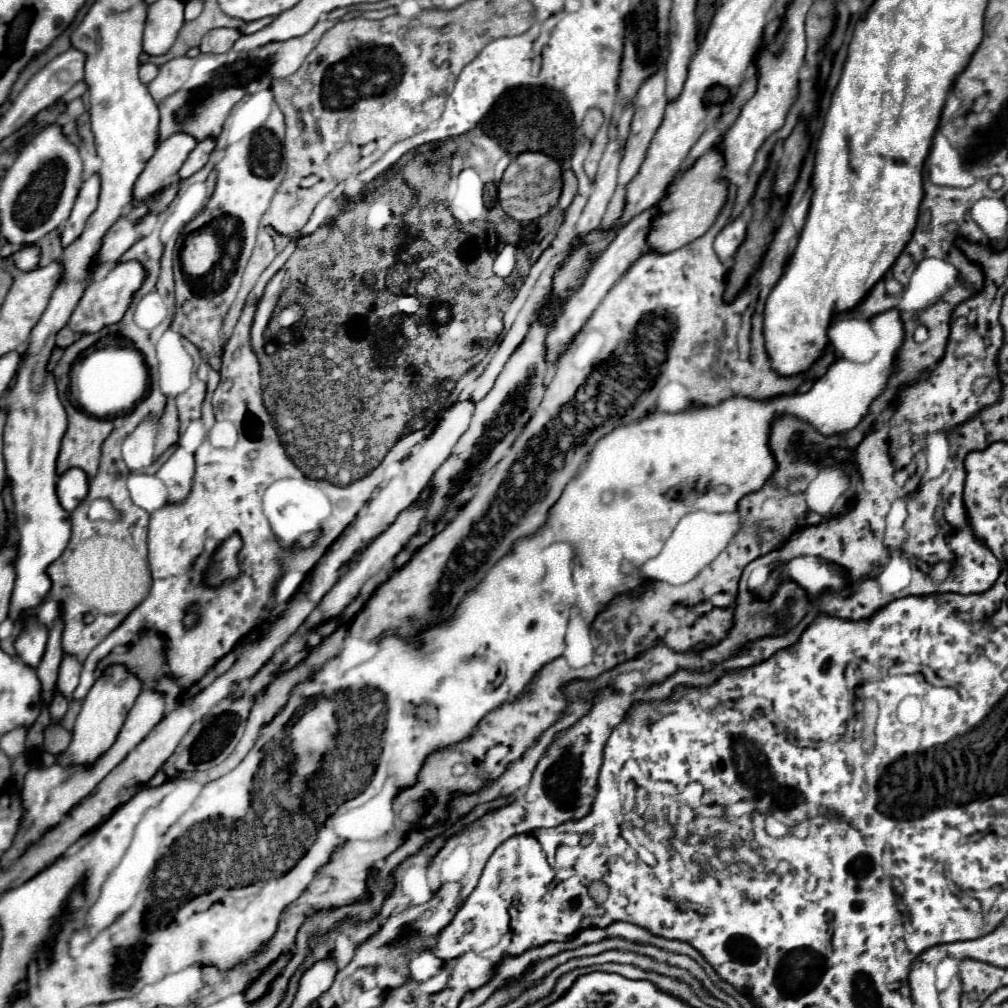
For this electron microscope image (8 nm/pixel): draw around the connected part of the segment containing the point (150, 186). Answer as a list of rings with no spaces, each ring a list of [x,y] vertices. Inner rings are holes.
[[[173,135],[167,143],[161,143],[133,187],[133,203],[149,201],[159,195],[159,191],[173,185],[179,167],[195,145],[195,139],[187,139],[187,135]]]

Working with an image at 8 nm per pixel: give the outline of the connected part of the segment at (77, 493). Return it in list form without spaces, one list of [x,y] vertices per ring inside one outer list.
[[[79,469],[65,471],[57,481],[57,497],[65,511],[73,511],[87,495],[87,475]]]

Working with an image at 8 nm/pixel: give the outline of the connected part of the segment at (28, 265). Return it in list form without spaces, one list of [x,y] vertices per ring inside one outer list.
[[[29,247],[29,249],[21,249],[15,255],[15,265],[23,271],[33,271],[37,269],[37,261],[39,261],[39,249]]]

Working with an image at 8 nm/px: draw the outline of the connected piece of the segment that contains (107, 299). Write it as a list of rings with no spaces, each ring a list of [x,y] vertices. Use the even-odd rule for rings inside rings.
[[[127,261],[127,263],[119,263],[115,265],[115,269],[99,283],[91,283],[83,297],[79,299],[71,319],[69,319],[69,327],[73,331],[83,331],[83,333],[95,333],[95,331],[101,331],[103,327],[111,325],[111,323],[117,323],[123,313],[127,311],[129,303],[131,303],[131,295],[141,287],[145,279],[145,273],[143,273],[143,267],[137,263],[137,261]]]

